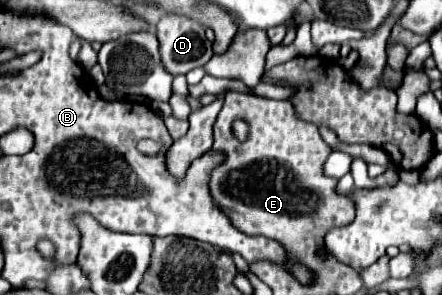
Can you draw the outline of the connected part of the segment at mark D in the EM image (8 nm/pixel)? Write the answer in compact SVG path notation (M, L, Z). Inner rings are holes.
M163 16L157 22L157 38L163 66L173 76L187 74L213 56L203 24L185 16Z

